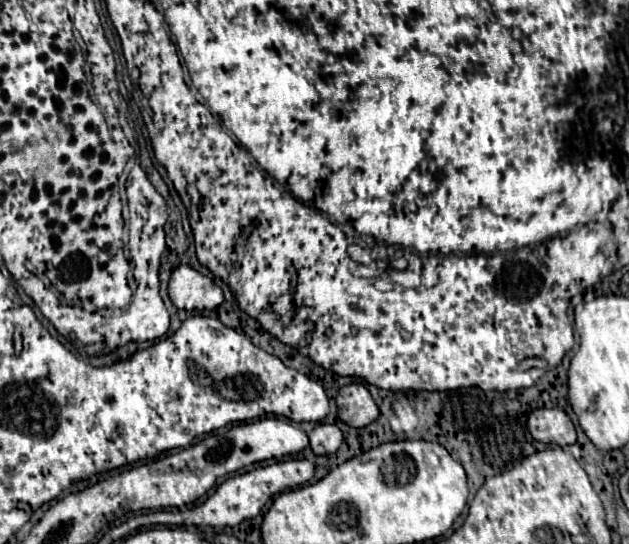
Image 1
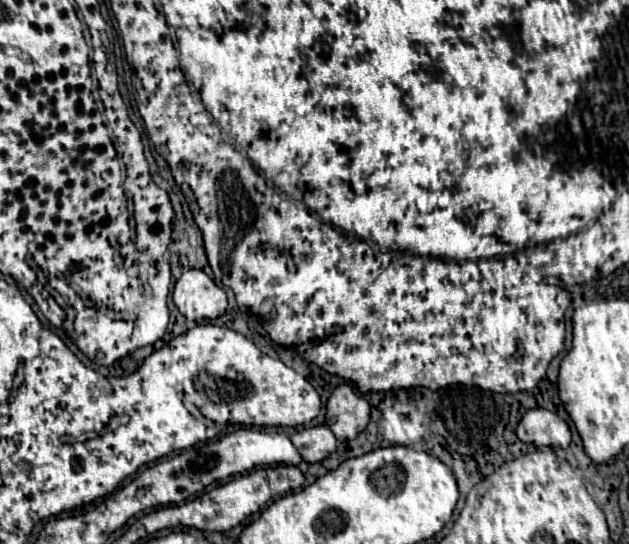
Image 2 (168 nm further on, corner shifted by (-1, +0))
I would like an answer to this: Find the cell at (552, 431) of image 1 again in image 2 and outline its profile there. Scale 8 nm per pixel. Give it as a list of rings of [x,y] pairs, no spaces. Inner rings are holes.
[[[530,409],[518,423],[516,435],[524,443],[532,443],[536,447],[568,447],[570,445],[570,429],[568,425],[552,411],[546,409]]]

